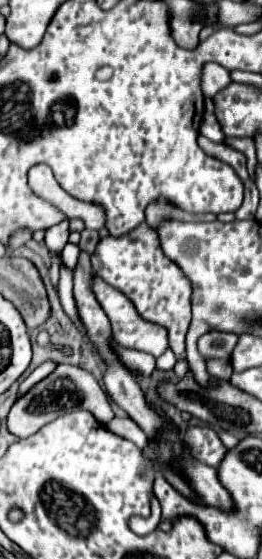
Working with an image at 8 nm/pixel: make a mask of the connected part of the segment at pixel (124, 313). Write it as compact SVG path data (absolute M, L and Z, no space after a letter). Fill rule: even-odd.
M96 273L92 277L94 277L92 279L92 293L94 293L96 301L100 303L100 307L104 309L104 313L108 315L108 319L112 323L114 339L118 339L118 343L122 343L122 347L138 349L138 351L154 355L155 358L161 356L169 346L166 329L164 327L154 327L150 323L142 323L142 319L138 319L138 313L134 311L134 305L130 303L130 299L126 299L126 295L122 295L118 289L110 287Z

